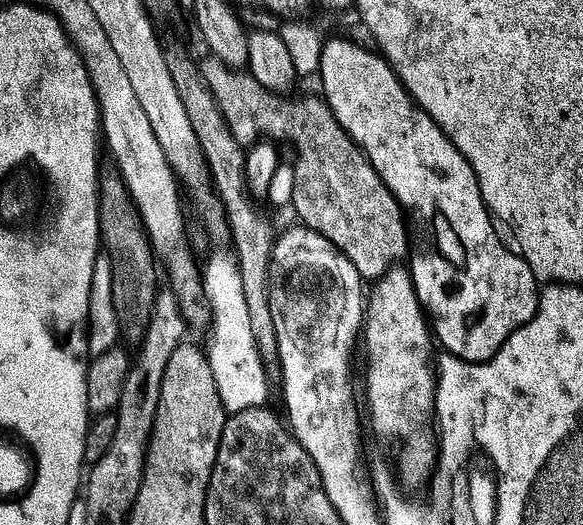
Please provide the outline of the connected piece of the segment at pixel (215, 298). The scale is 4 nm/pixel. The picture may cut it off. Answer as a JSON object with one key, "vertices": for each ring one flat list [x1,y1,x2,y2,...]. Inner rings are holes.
{"vertices":[[231,256,216,257,208,269,206,265,202,277,206,301,210,306,210,325,212,321,212,347,208,349,208,361,212,364,225,409,234,414,267,406,270,374,268,366,260,358,254,331,250,327,250,311,246,307,237,262]]}

